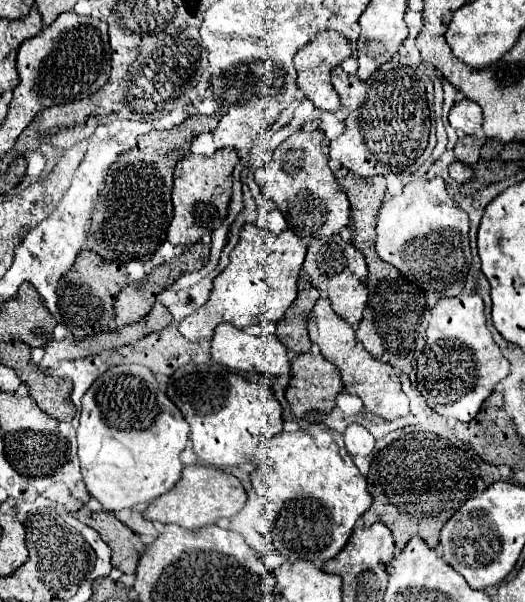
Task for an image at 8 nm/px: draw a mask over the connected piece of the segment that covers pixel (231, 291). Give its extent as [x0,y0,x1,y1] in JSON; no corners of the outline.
[180,223,306,341]

